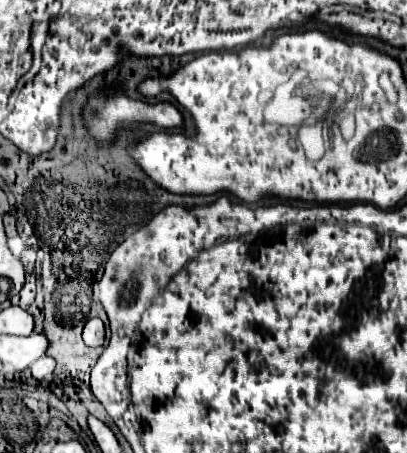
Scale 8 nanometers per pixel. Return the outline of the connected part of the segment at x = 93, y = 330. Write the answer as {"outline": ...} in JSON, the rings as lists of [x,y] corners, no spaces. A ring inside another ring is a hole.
{"outline":[[[92,318],[92,320],[86,322],[86,326],[84,326],[84,342],[88,346],[102,346],[104,336],[106,336],[106,330],[104,330],[104,322],[100,318]]]}

